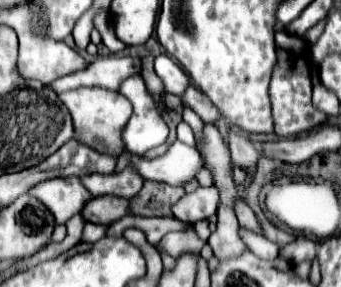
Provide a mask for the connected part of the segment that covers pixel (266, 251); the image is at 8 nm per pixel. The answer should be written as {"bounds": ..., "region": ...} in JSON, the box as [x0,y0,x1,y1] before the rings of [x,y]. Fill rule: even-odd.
{"bounds":[238,227,279,259],"region":[[[239,227],[238,232],[247,247],[250,249],[251,243],[252,251],[256,253],[256,255],[262,255],[263,259],[274,259],[279,255],[279,247],[275,243],[241,227]]]}

